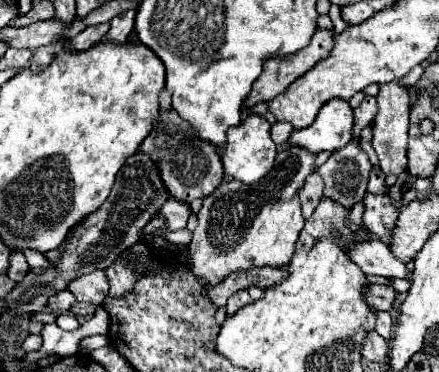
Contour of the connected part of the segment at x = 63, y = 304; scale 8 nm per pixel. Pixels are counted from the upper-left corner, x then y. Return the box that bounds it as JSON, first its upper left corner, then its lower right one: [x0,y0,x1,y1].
[46,289,74,313]

